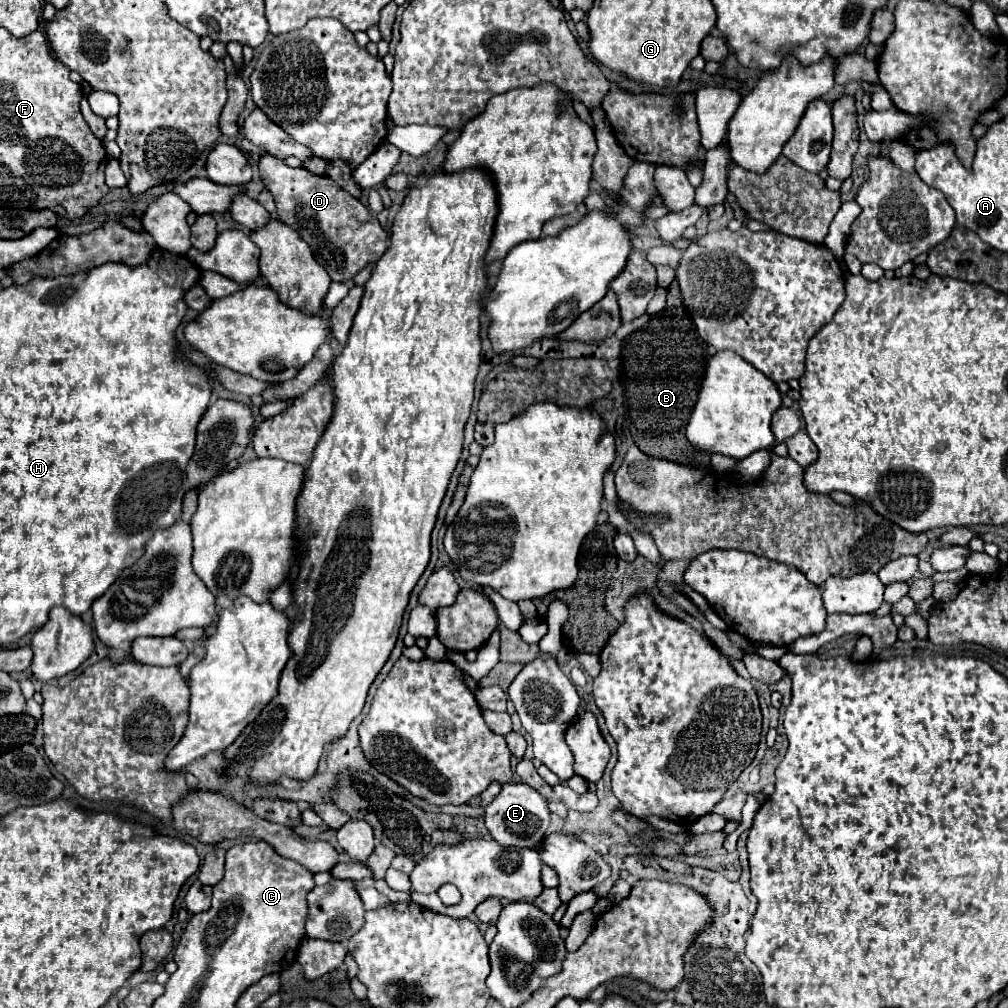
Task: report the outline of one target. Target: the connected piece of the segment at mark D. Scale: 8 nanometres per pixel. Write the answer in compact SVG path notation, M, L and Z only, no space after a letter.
M263 156L259 160L259 174L275 198L277 218L301 234L331 280L353 280L359 270L363 270L369 262L375 262L387 250L387 232L381 228L377 216L371 214L357 198L341 190L329 176L311 174L303 166L291 168L273 156Z

